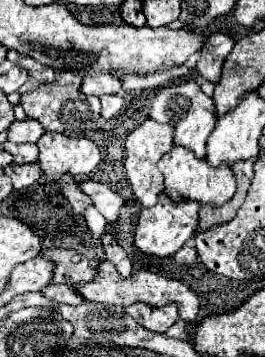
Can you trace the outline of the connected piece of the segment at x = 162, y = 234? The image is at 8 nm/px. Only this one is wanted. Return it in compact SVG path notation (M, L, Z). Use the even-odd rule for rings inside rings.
M162 192L158 196L156 206L144 208L140 212L140 218L136 224L136 234L134 234L136 246L144 254L172 256L194 236L194 232L198 228L198 210L200 210L200 202L196 204L196 200L174 200L166 192Z

